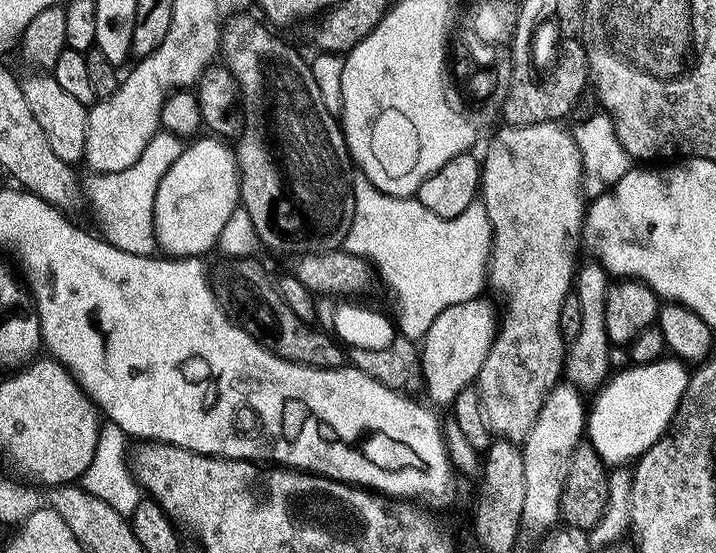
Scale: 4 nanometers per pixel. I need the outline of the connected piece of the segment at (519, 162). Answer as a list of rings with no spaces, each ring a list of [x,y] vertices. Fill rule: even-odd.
[[[560,122],[534,124],[534,125],[507,125],[501,126],[492,136],[492,141],[488,144],[488,149],[482,155],[482,167],[480,169],[480,191],[482,203],[486,214],[490,218],[492,227],[492,254],[488,266],[488,280],[490,288],[496,292],[508,292],[508,305],[498,320],[496,337],[490,346],[490,354],[486,354],[486,362],[482,362],[480,375],[476,377],[474,387],[479,390],[482,398],[482,410],[484,417],[488,420],[488,426],[493,433],[501,440],[515,440],[523,442],[528,437],[530,430],[538,422],[538,414],[544,405],[544,399],[550,394],[550,390],[558,383],[561,383],[564,370],[564,357],[566,355],[566,342],[562,338],[562,330],[558,326],[558,317],[562,315],[562,302],[570,295],[574,288],[574,277],[578,267],[576,260],[577,248],[582,238],[582,229],[584,227],[584,218],[586,215],[586,177],[580,151],[576,145],[575,135],[563,128],[564,124]]]

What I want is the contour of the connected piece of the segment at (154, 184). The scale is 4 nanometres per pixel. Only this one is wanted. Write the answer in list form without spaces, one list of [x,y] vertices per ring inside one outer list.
[[[165,130],[157,131],[151,142],[142,150],[138,162],[134,162],[134,166],[117,172],[92,174],[89,175],[88,181],[86,179],[83,181],[83,195],[85,197],[88,195],[88,200],[92,203],[92,208],[96,211],[101,226],[104,227],[103,239],[107,240],[108,243],[129,250],[152,250],[157,247],[156,227],[154,226],[154,198],[160,185],[160,178],[169,175],[170,169],[168,167],[180,156],[180,144],[182,144],[181,137],[172,135]]]

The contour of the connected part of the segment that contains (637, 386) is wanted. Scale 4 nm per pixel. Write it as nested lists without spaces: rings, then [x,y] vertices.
[[[675,358],[655,360],[653,364],[643,366],[628,366],[625,372],[617,371],[595,393],[596,401],[593,404],[591,401],[586,416],[586,436],[605,465],[624,466],[627,460],[635,461],[663,438],[672,425],[688,385],[690,372],[684,368],[687,367]]]

